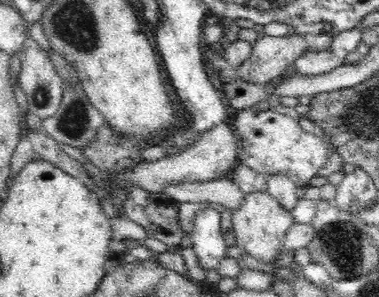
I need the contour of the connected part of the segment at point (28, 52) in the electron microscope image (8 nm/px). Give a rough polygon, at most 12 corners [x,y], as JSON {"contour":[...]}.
{"contour":[[31,36],[23,42],[18,82],[28,113],[59,108],[64,81]]}

